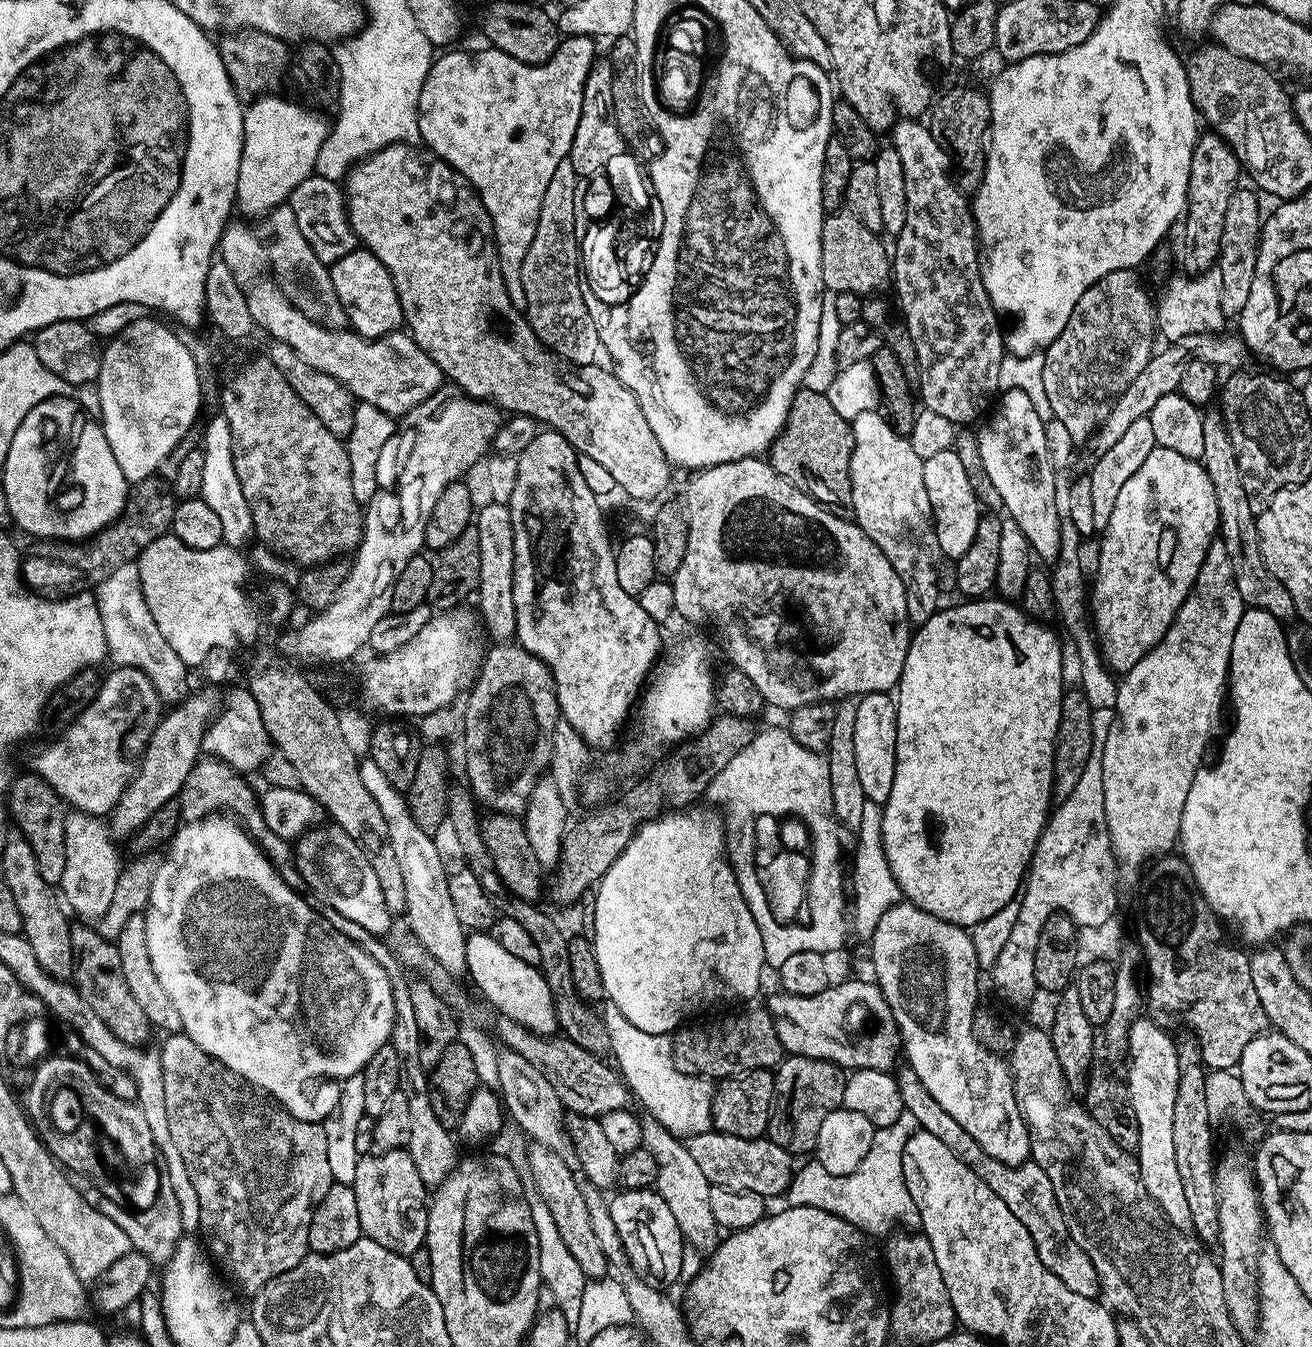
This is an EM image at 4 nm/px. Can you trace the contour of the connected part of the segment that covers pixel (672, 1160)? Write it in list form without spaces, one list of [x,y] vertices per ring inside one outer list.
[[[645,1115],[641,1119],[643,1148],[654,1154],[654,1162],[658,1162],[658,1178],[654,1185],[655,1191],[670,1206],[670,1214],[674,1214],[674,1222],[678,1222],[678,1230],[684,1235],[685,1241],[692,1244],[703,1254],[711,1254],[718,1243],[718,1227],[710,1210],[710,1190],[712,1183],[702,1174],[698,1162],[690,1154],[687,1143],[673,1135],[666,1126],[662,1126],[652,1116]]]

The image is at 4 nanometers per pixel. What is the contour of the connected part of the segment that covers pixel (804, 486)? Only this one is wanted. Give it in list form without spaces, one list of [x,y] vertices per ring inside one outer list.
[[[802,386],[790,402],[786,422],[768,449],[766,459],[778,475],[805,492],[817,504],[833,510],[848,510],[852,506],[850,458],[853,450],[851,423],[842,418],[834,406],[830,406],[827,394]]]

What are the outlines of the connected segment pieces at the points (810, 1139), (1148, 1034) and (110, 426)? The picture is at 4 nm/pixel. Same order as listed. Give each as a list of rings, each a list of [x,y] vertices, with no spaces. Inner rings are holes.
[[[789,1055],[780,1061],[774,1075],[776,1094],[772,1102],[772,1117],[768,1120],[767,1139],[793,1154],[811,1153],[818,1142],[818,1130],[822,1130],[826,1114],[843,1105],[845,1069],[829,1060]]]
[[[1140,1018],[1128,1029],[1128,1076],[1126,1087],[1128,1100],[1132,1103],[1134,1118],[1138,1118],[1138,1146],[1135,1150],[1136,1161],[1140,1163],[1140,1177],[1154,1202],[1162,1209],[1165,1218],[1173,1228],[1180,1232],[1192,1232],[1190,1209],[1186,1202],[1186,1193],[1182,1187],[1182,1177],[1178,1174],[1178,1165],[1174,1162],[1174,1098],[1178,1095],[1178,1056],[1176,1040],[1168,1037],[1163,1027],[1151,1018]]]
[[[145,318],[143,320],[132,321],[125,329],[121,330],[112,339],[103,345],[102,355],[100,357],[100,373],[94,385],[96,391],[96,400],[100,403],[100,416],[98,415],[99,423],[102,425],[106,434],[106,442],[110,444],[110,450],[114,454],[114,462],[118,462],[118,470],[122,470],[122,474],[130,482],[144,482],[156,472],[156,467],[167,461],[168,456],[173,450],[182,444],[183,436],[192,428],[192,423],[196,420],[196,415],[200,412],[200,372],[201,369],[196,364],[191,356],[190,350],[183,344],[179,335],[171,332],[164,324],[159,324],[158,321],[152,320],[156,318]]]

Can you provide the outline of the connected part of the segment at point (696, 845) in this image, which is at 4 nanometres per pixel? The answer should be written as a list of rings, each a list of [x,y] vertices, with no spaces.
[[[693,807],[691,811],[672,810],[640,825],[632,833],[630,842],[622,850],[622,854],[616,859],[614,866],[610,866],[610,870],[606,870],[606,874],[594,889],[596,905],[592,908],[590,939],[592,948],[596,951],[598,970],[602,974],[604,995],[610,1003],[618,1006],[618,1010],[622,1010],[626,1022],[634,1022],[634,1026],[638,1026],[638,1030],[646,1030],[646,1034],[668,1036],[681,1027],[685,1021],[692,1018],[687,1018],[687,1016],[692,1016],[695,1012],[700,1012],[703,1008],[718,1003],[719,1000],[750,999],[759,990],[760,975],[763,974],[764,968],[766,969],[762,930],[758,930],[758,922],[754,922],[754,914],[750,914],[750,906],[738,886],[738,878],[734,874],[732,865],[728,863],[723,815],[711,807],[700,807]]]

